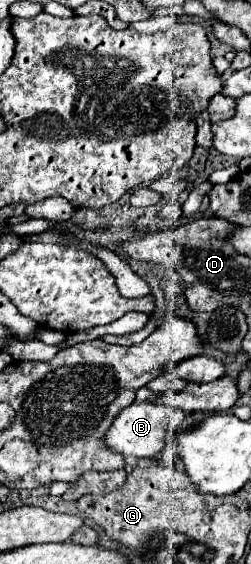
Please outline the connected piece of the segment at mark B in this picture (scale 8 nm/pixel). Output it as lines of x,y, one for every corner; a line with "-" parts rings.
133,402
123,412
117,414
115,422
103,436
103,444
121,456
135,456
135,458
151,458
157,456
167,446
167,434
171,430
181,428
185,420
185,412
173,406
151,404
151,402

